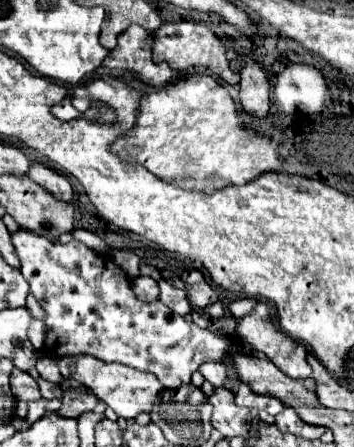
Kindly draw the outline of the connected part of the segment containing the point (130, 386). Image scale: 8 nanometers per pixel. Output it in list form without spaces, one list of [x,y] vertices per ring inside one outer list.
[[[91,355],[59,357],[57,367],[65,379],[75,379],[81,385],[89,387],[101,401],[105,401],[123,419],[133,419],[143,411],[151,411],[155,405],[159,405],[161,393],[165,389],[153,373],[135,371],[135,369],[131,369],[127,365],[119,365],[119,363],[105,363]]]

